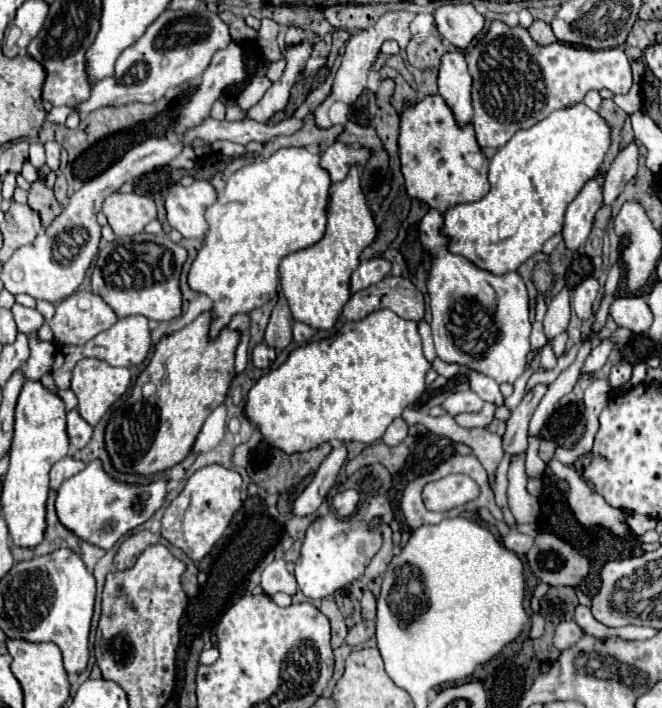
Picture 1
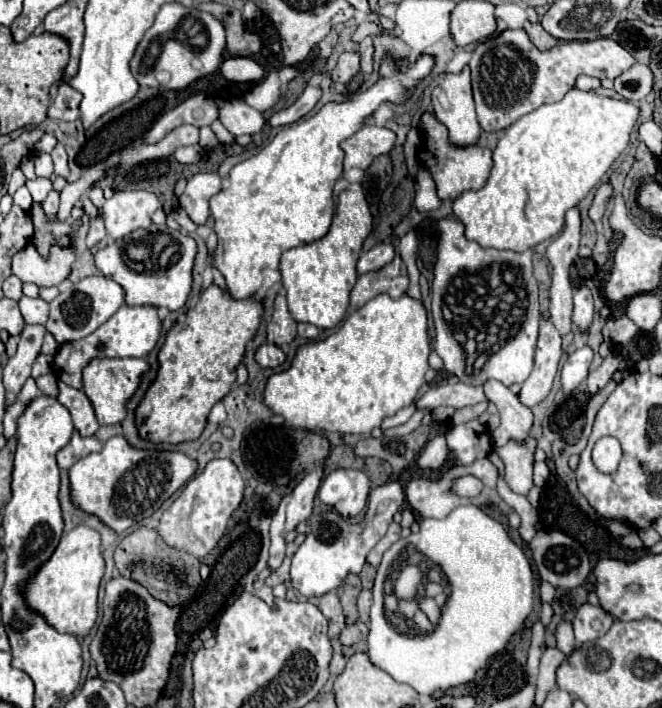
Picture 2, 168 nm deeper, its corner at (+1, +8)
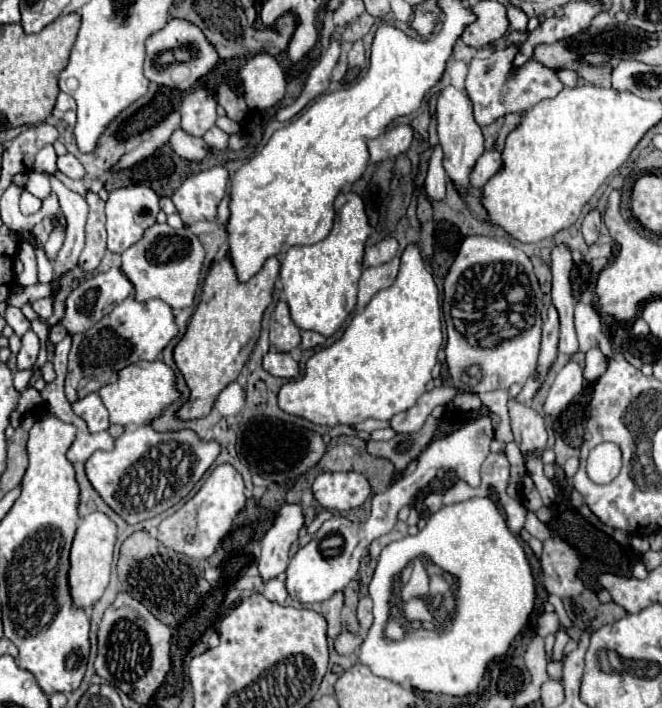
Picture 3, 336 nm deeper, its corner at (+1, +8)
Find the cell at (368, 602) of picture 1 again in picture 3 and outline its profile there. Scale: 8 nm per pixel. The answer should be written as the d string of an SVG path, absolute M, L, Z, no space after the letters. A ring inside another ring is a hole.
M363 597L363 599L359 601L357 617L359 617L359 623L361 623L361 633L369 631L371 621L373 621L373 615L371 615L371 599L369 599L369 597Z

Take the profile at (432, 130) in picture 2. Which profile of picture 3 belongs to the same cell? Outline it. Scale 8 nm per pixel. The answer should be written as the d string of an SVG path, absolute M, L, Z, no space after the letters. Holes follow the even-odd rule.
M485 151L475 167L473 167L473 173L471 173L471 187L477 187L481 189L503 165L503 159L501 159L501 153L499 151Z

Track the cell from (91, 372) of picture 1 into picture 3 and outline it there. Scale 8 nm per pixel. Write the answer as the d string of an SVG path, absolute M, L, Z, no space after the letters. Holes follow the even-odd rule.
M139 361L119 371L119 379L111 385L105 385L99 389L99 395L103 399L103 405L109 411L109 419L113 425L121 427L135 427L151 423L155 417L159 417L167 407L171 407L179 397L175 371L165 365L163 361Z

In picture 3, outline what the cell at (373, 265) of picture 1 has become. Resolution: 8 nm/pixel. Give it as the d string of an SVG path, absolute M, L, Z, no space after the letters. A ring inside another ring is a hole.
M387 237L387 239L379 241L377 245L367 247L363 267L375 267L375 265L383 265L383 263L391 261L397 255L397 249L399 249L399 243L393 237Z

